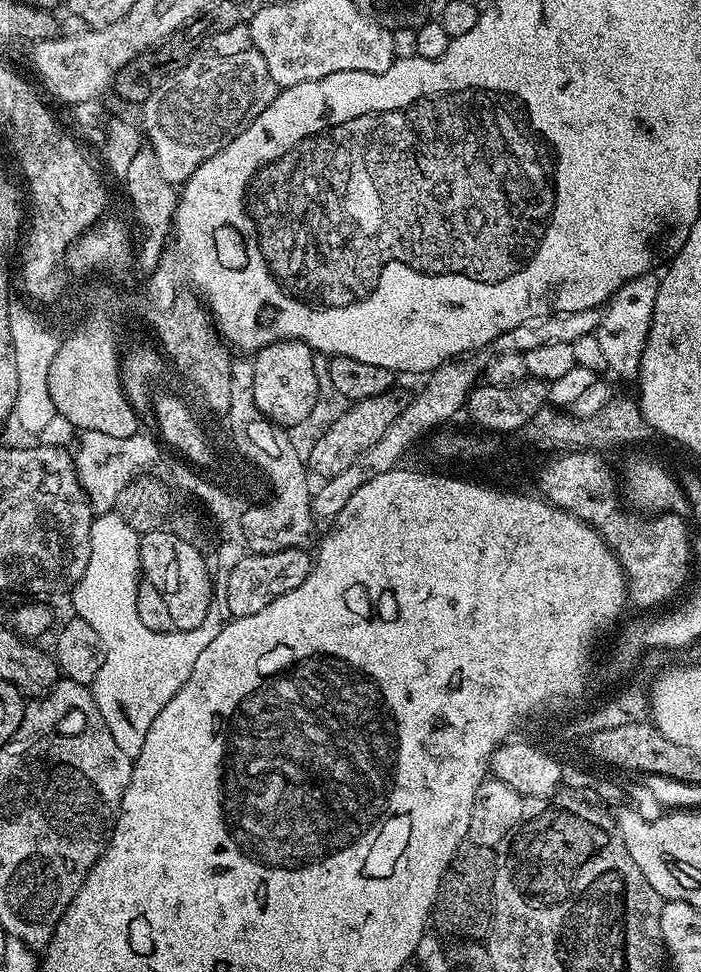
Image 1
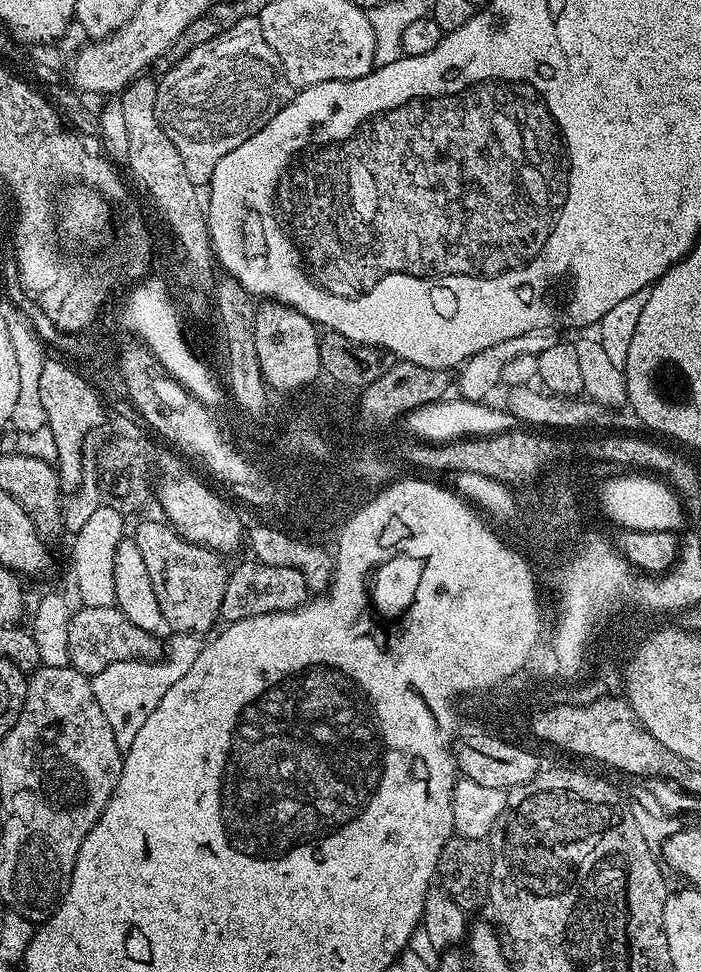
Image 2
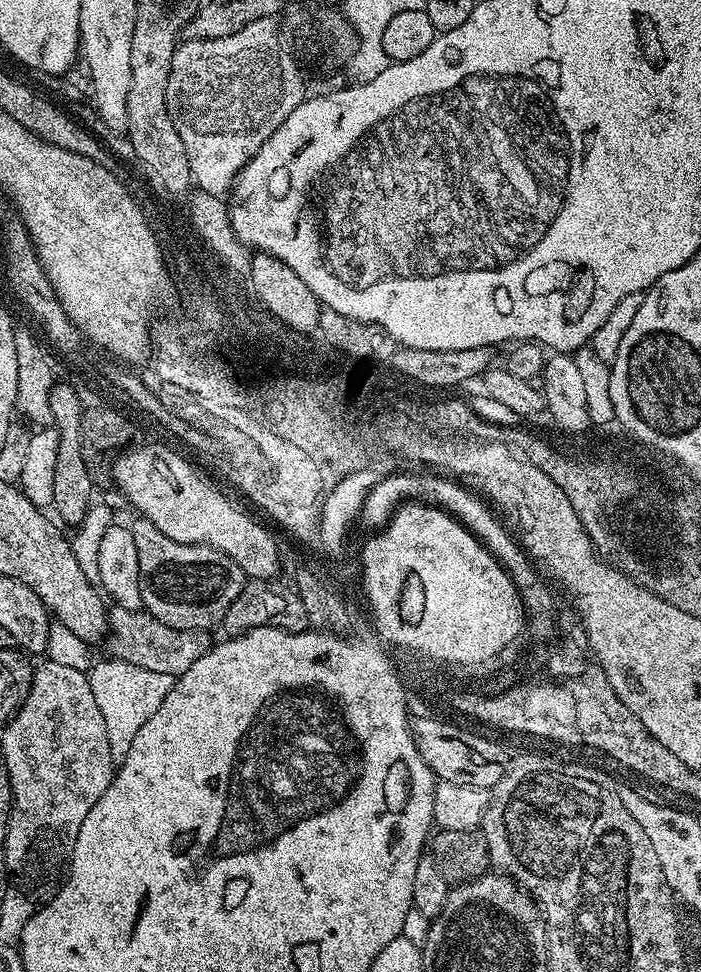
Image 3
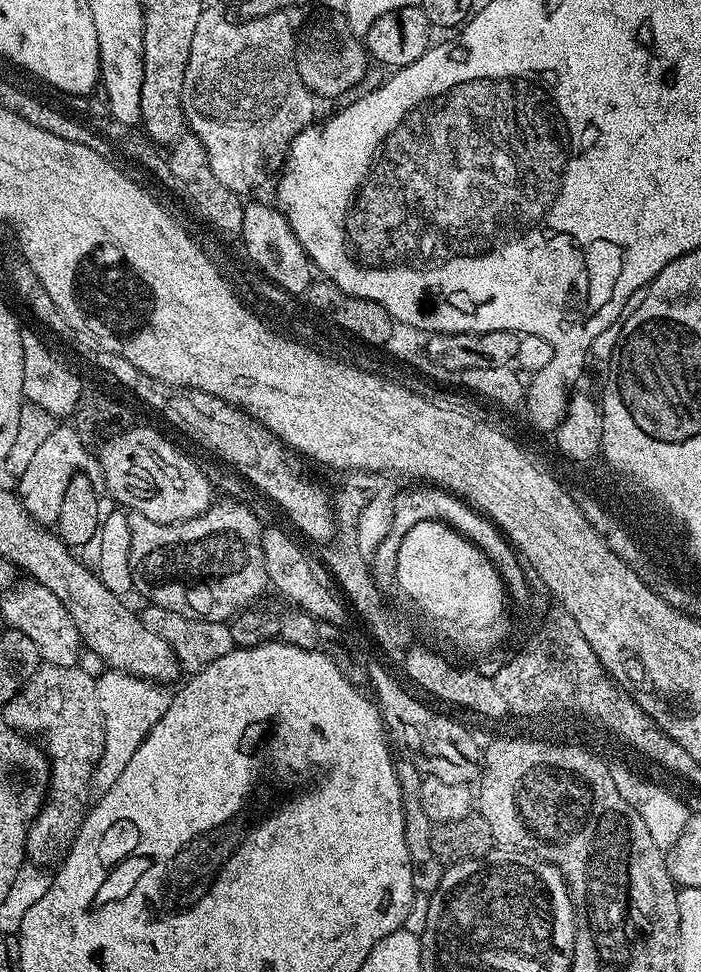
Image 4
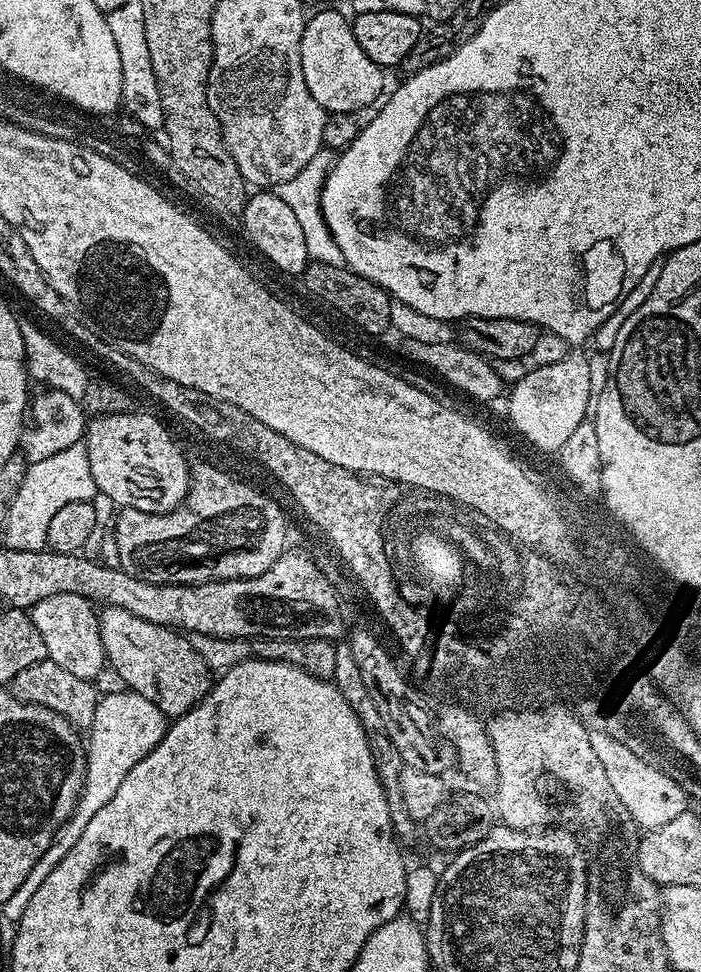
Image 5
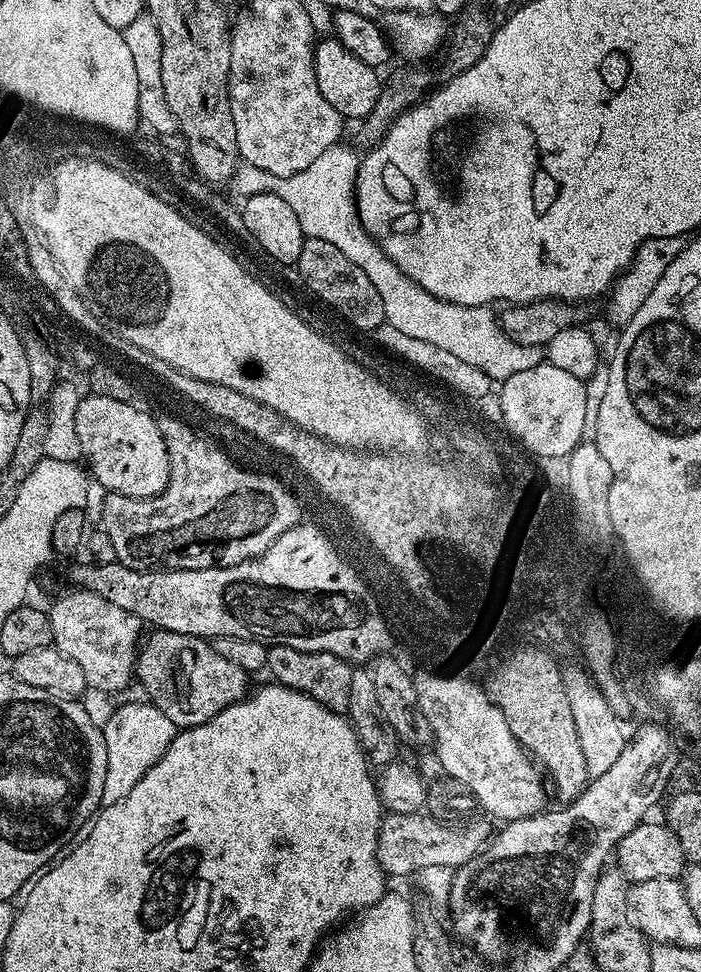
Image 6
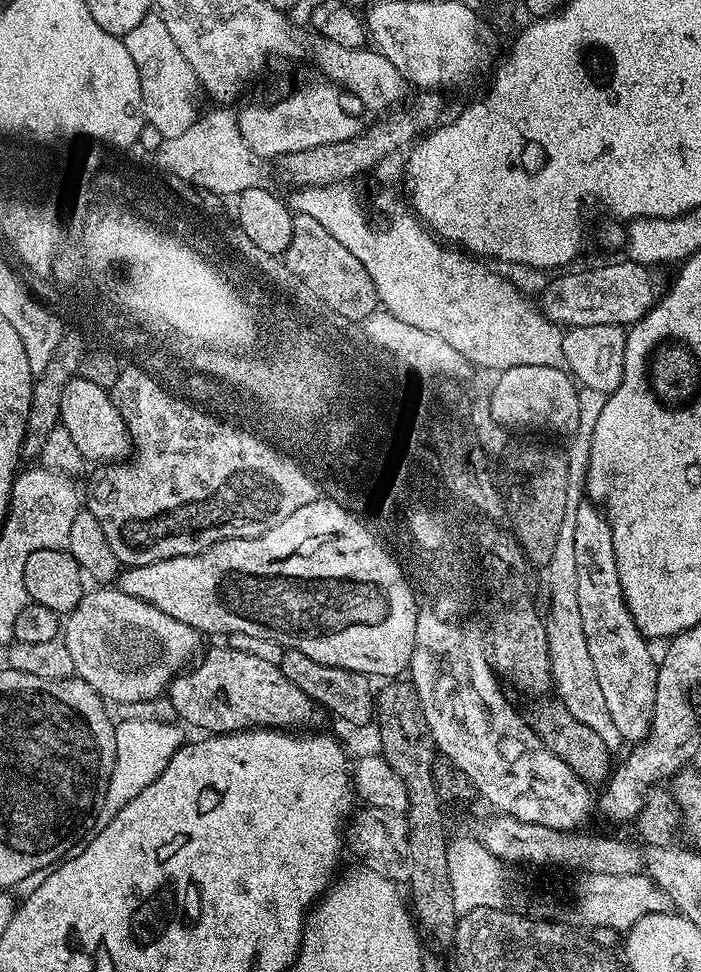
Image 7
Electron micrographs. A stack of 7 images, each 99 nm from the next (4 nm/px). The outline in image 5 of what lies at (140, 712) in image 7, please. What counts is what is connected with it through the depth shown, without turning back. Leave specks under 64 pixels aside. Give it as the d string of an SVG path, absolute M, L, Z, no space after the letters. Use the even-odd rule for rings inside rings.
M119 691L108 692L105 696L103 693L97 699L92 727L86 732L86 774L78 805L85 817L98 814L98 810L114 798L126 774L130 774L130 770L134 770L134 766L162 742L170 723L169 717L164 716L150 698L142 698L137 692Z

